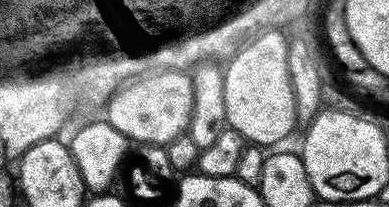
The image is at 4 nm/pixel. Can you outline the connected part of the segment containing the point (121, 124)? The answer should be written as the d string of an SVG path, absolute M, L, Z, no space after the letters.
M166 69L155 79L127 82L105 104L105 122L120 129L127 141L169 145L189 128L190 114L194 111L194 80L186 73L182 69Z

